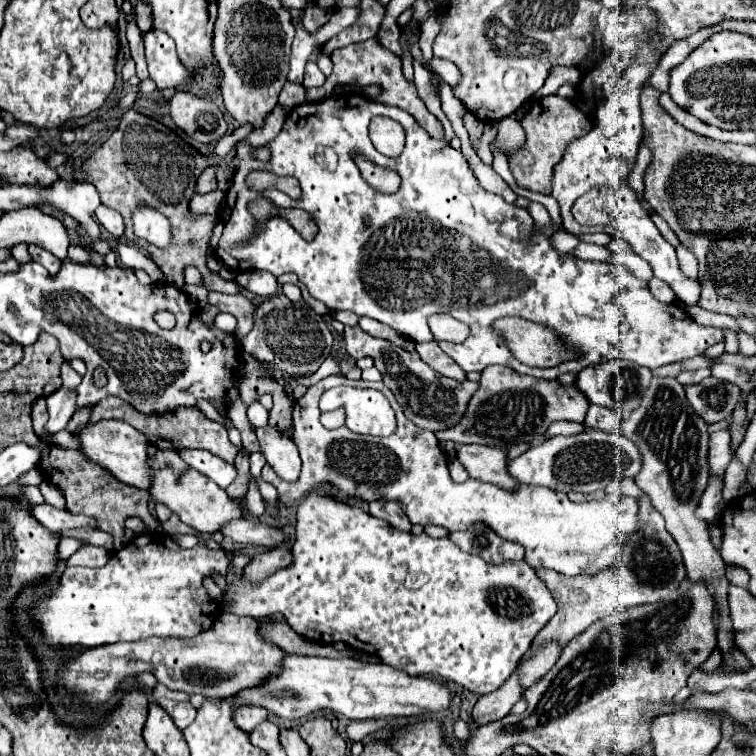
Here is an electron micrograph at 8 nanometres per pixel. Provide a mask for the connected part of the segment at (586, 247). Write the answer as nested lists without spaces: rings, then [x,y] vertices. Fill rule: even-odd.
[[[580,243],[572,255],[580,257],[580,259],[588,259],[588,261],[610,261],[610,257],[614,255],[608,247],[602,245],[594,245],[594,243]]]

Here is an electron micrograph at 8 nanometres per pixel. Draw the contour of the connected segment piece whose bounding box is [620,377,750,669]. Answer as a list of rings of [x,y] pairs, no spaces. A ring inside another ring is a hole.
[[[652,377],[650,387],[644,391],[644,395],[640,395],[640,407],[634,409],[628,417],[622,419],[620,429],[622,429],[624,437],[632,439],[636,443],[636,447],[640,449],[642,469],[634,477],[634,481],[652,499],[652,505],[664,515],[666,529],[676,539],[676,543],[678,543],[678,547],[682,551],[684,565],[686,565],[686,575],[690,579],[708,579],[708,591],[716,597],[716,601],[720,605],[718,647],[724,653],[724,665],[732,667],[732,669],[746,669],[746,667],[750,667],[750,661],[736,649],[734,639],[732,639],[732,623],[728,619],[728,603],[726,603],[726,589],[728,589],[728,581],[724,577],[724,565],[726,563],[722,561],[722,557],[714,549],[714,545],[710,543],[708,523],[704,523],[702,519],[696,519],[696,515],[694,515],[696,503],[698,503],[700,495],[704,493],[704,489],[708,485],[708,465],[706,465],[708,431],[706,431],[706,423],[692,411],[692,407],[688,407],[688,401],[686,401],[686,395],[684,395],[684,387],[676,379],[672,379],[672,377]]]

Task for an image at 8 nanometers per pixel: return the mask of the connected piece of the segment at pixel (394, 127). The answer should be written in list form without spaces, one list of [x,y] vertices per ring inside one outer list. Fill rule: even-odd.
[[[374,117],[370,123],[370,139],[386,157],[398,157],[404,149],[404,127],[390,117]]]

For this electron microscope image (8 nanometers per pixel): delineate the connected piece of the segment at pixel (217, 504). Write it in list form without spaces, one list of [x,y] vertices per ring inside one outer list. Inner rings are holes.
[[[158,451],[154,457],[148,457],[146,463],[152,471],[152,487],[148,489],[152,501],[166,505],[186,525],[202,533],[216,533],[222,523],[244,517],[244,509],[238,501],[232,501],[226,491],[220,489],[214,481],[210,481],[206,475],[188,467],[176,451]]]

